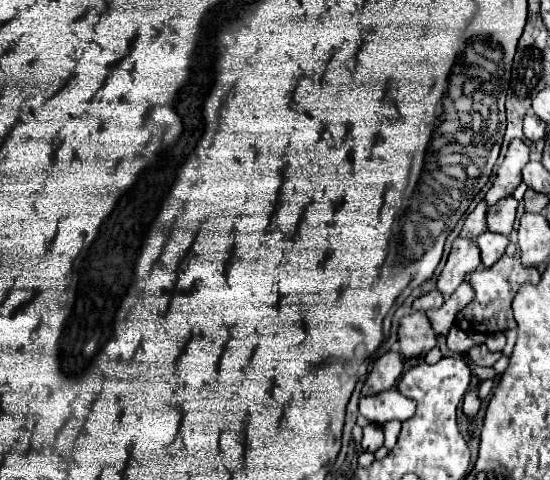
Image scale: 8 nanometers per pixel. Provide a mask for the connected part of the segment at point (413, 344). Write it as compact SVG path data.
M415 311L401 319L399 341L403 357L423 357L435 347L437 333L433 331L429 317L423 311Z

